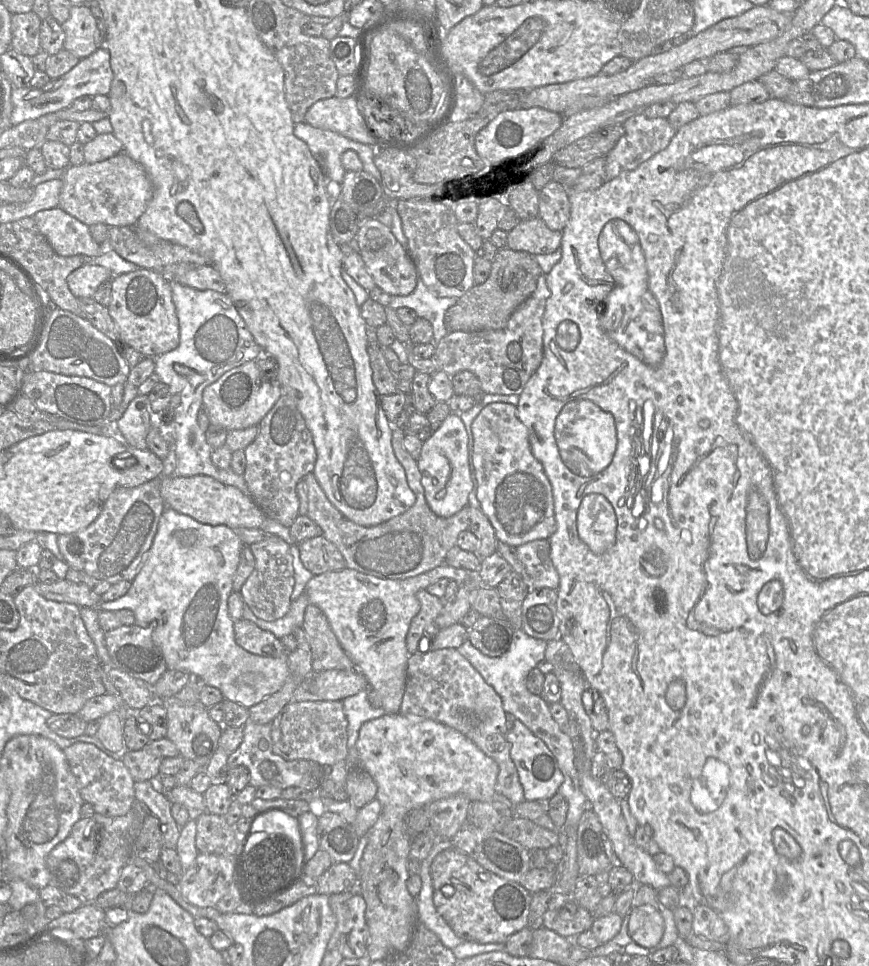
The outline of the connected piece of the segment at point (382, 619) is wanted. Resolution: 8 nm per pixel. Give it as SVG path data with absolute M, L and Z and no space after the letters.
M444 563L411 578L388 580L345 567L342 570L314 575L308 581L305 593L309 603L319 607L326 615L342 649L364 674L370 688L381 695L385 713L398 714L405 692L410 656L406 636L412 619L420 611L417 592L441 578L454 580L460 585L470 579L470 573L477 572Z

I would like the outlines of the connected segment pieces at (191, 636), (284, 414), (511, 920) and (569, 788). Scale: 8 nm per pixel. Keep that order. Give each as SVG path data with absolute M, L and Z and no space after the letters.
M166 507L160 517L157 533L154 537L152 546L147 552L147 555L144 556L142 568L131 582L130 589L125 595L116 600L101 602L99 604L99 611L109 610L116 612L121 609L131 610L134 613L136 625L143 628L152 629L152 639L154 643L160 648L166 662L167 669L179 670L189 674L196 674L204 680L206 685L219 689L224 697L224 700L233 701L249 709L250 707L263 701L265 698L278 692L289 678L290 670L288 666L288 657L274 658L255 655L241 648L235 641L234 620L229 614L228 597L233 592L233 580L239 565L240 554L243 547L244 544L236 532L228 526L212 526L203 524L188 515L181 514L171 508Z
M281 395L271 410L259 423L255 440L245 449L244 478L251 497L267 518L290 528L299 514L297 483L314 471L316 449L312 434L293 398Z
M452 847L439 853L431 864L431 876L434 906L459 938L481 944L505 943L511 935L528 926L532 894L520 883L488 871L464 852Z
M519 629L513 632L511 643L502 656L489 657L484 655L468 639L457 650L500 696L504 711L520 720L553 753L563 774L563 782L558 792L568 803L567 817L563 828L577 828L583 812L590 808L588 799L580 790L577 771L577 753L573 748L571 738L560 730L558 724L553 719L549 711L549 704L540 695L532 694L525 685L526 676L529 671L545 659L547 642L531 637L522 629Z

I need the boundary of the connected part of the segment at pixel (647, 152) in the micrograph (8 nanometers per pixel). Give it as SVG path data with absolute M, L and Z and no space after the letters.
M644 113L630 117L623 127L624 135L605 159L606 180L636 169L667 148L676 133L667 118L648 118Z

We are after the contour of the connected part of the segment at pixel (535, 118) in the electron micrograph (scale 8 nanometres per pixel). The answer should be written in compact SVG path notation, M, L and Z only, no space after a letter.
M541 107L505 110L491 119L475 137L475 149L479 156L493 165L513 165L535 144L553 135L561 126L564 117L560 113Z

